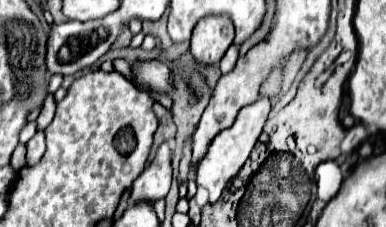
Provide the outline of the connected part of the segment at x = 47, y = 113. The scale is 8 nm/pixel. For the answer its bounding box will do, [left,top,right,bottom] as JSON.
[37,94,56,130]

